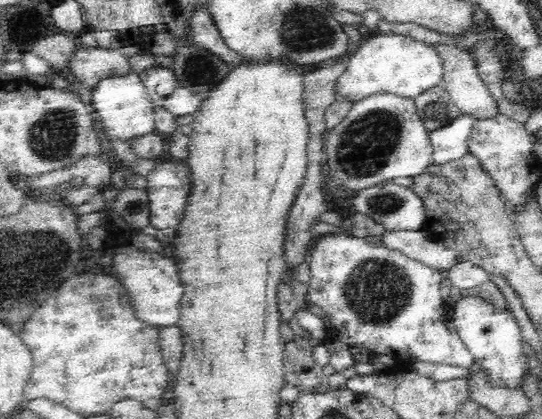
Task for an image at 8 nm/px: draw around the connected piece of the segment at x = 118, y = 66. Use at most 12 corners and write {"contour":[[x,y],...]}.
{"contour":[[79,46],[68,70],[92,94],[132,71],[119,49]]}

